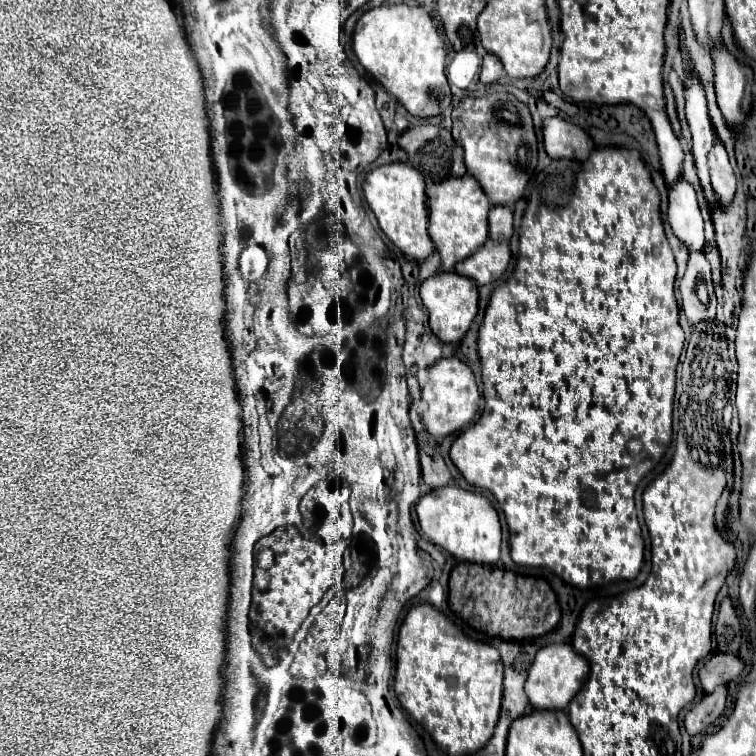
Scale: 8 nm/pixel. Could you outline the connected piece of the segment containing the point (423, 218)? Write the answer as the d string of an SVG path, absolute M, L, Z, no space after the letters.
M393 162L393 164L373 168L363 180L363 194L385 236L407 258L423 262L433 252L433 242L427 234L429 210L427 210L427 196L425 196L425 180L419 170L403 162Z

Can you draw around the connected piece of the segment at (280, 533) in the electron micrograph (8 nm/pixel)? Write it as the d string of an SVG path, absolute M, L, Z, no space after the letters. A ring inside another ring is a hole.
M281 528L261 538L255 546L255 560L257 576L249 612L251 636L255 652L261 656L263 664L271 668L287 654L301 622L333 584L337 562L331 554L331 546L321 546L313 540L301 538L297 528Z

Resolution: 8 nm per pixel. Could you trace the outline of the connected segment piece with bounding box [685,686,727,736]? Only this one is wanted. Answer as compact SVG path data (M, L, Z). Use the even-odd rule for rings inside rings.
M719 686L713 694L707 694L699 704L695 704L687 716L685 716L685 730L689 736L695 736L703 730L707 730L725 710L725 698L727 698L727 688Z

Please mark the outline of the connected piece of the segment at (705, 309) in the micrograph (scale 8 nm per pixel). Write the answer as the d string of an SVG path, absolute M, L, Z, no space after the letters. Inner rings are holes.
M691 250L685 276L679 282L683 310L695 326L699 320L715 320L715 292L711 282L711 264L705 252Z

